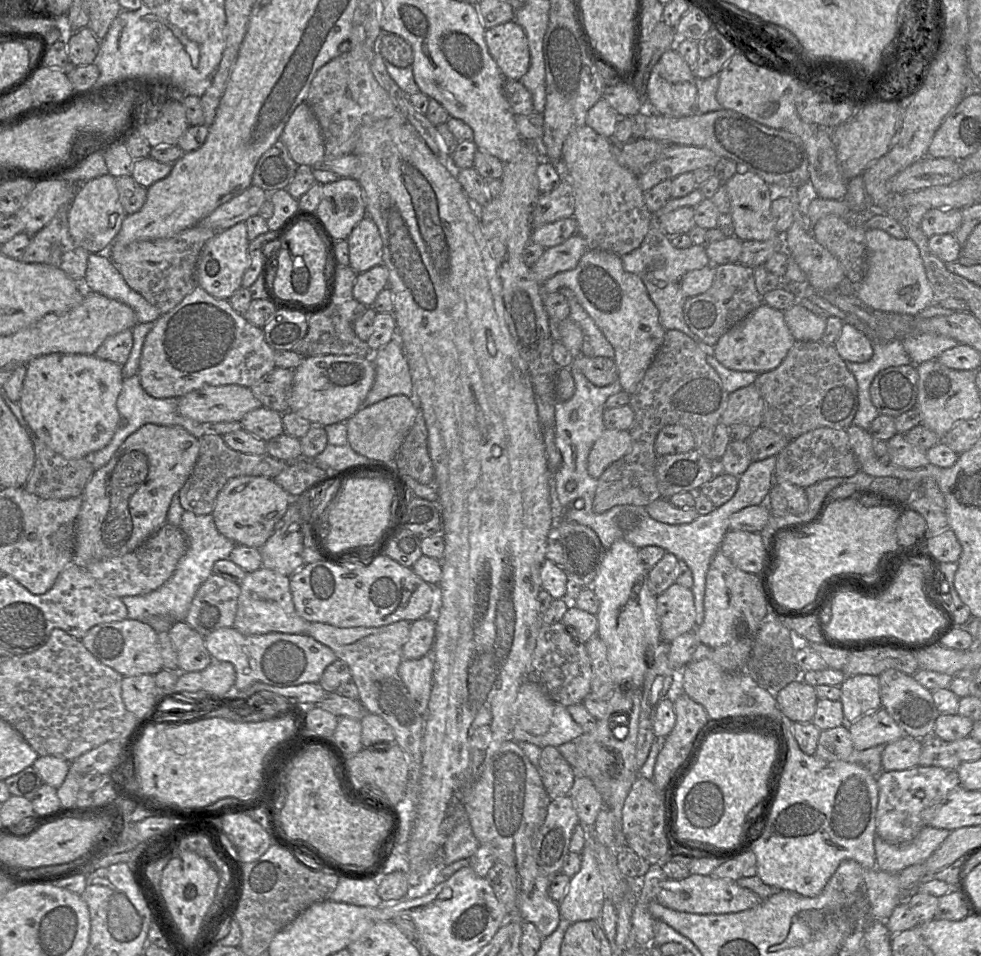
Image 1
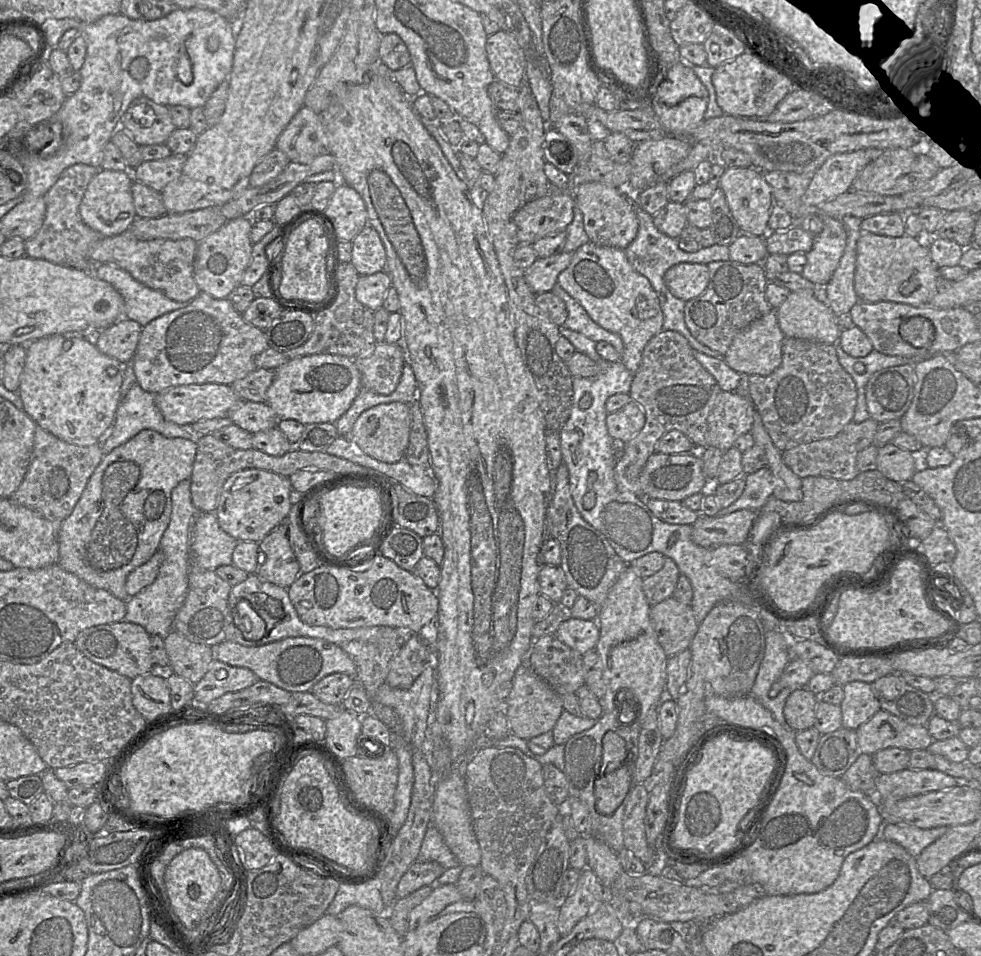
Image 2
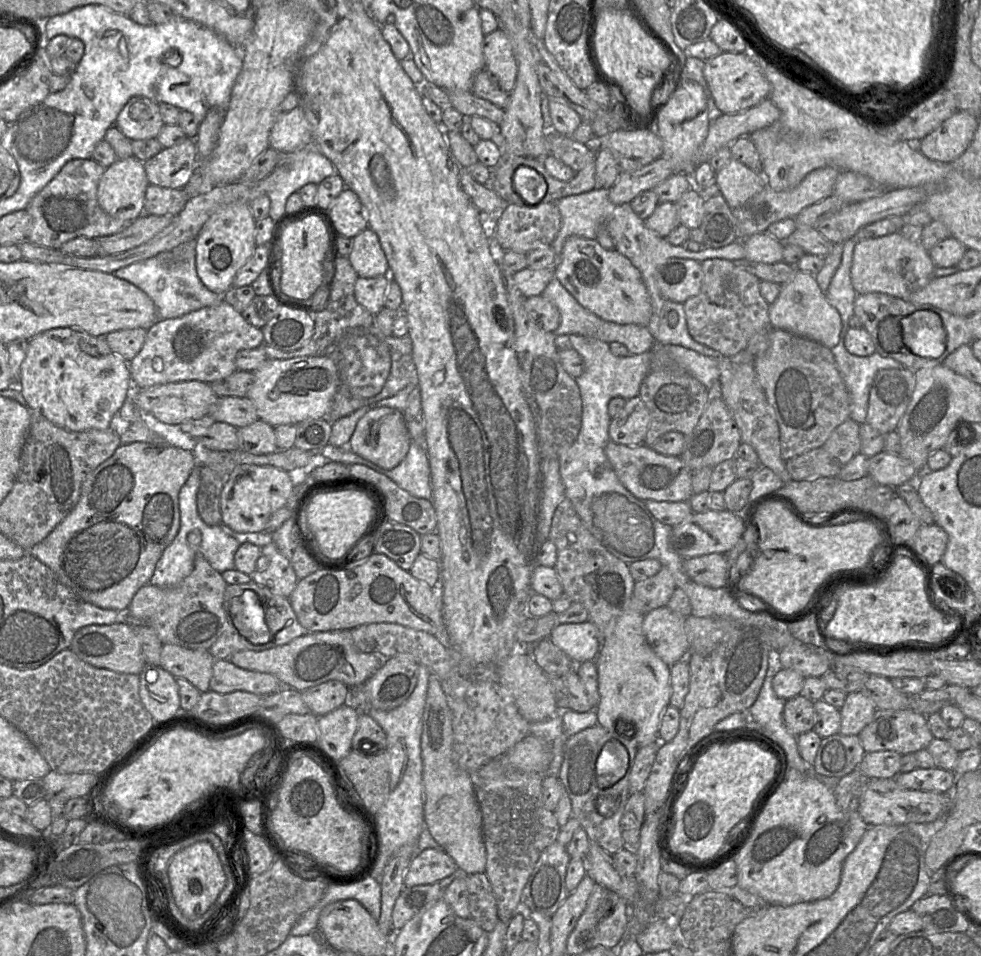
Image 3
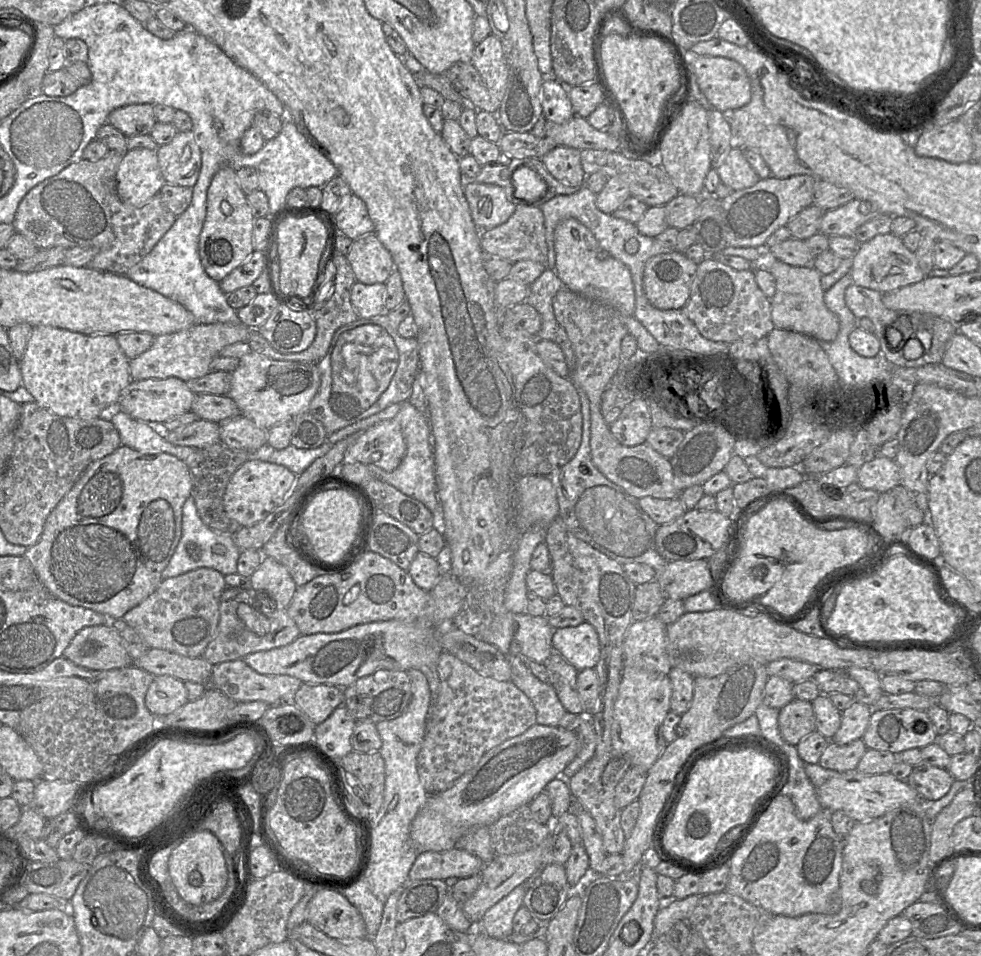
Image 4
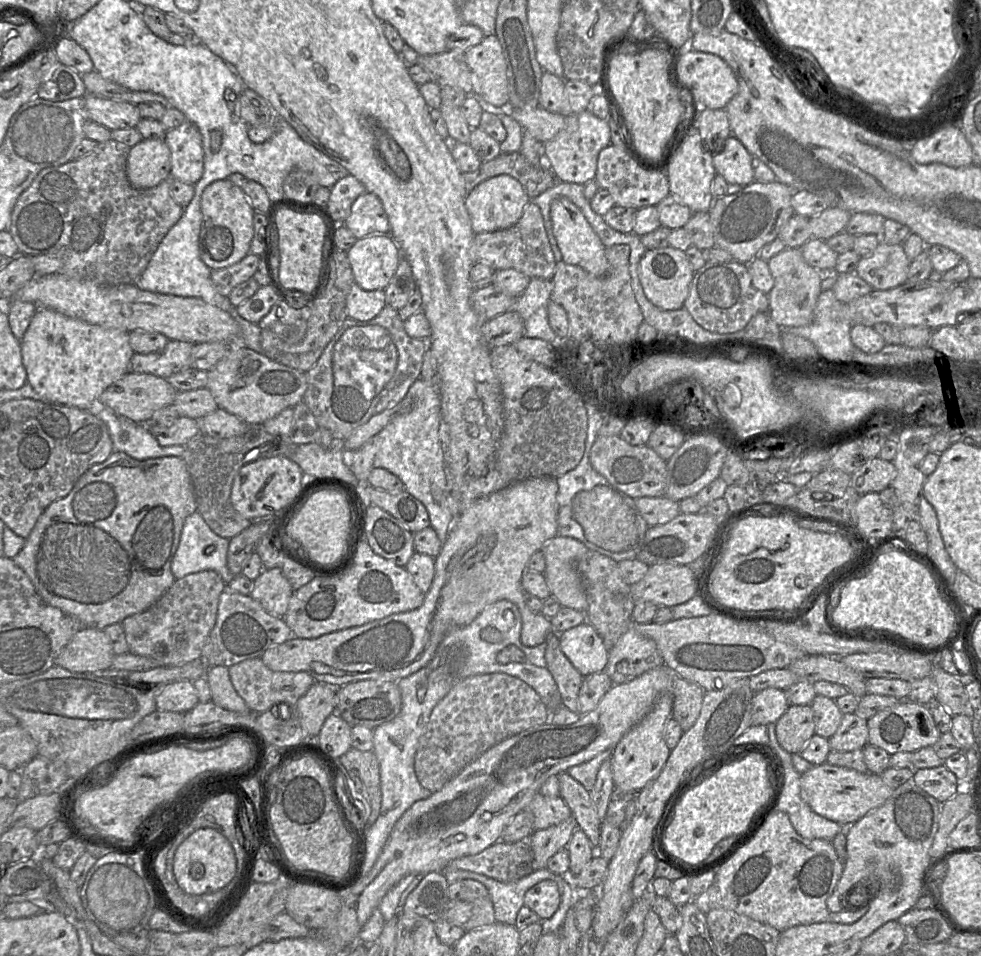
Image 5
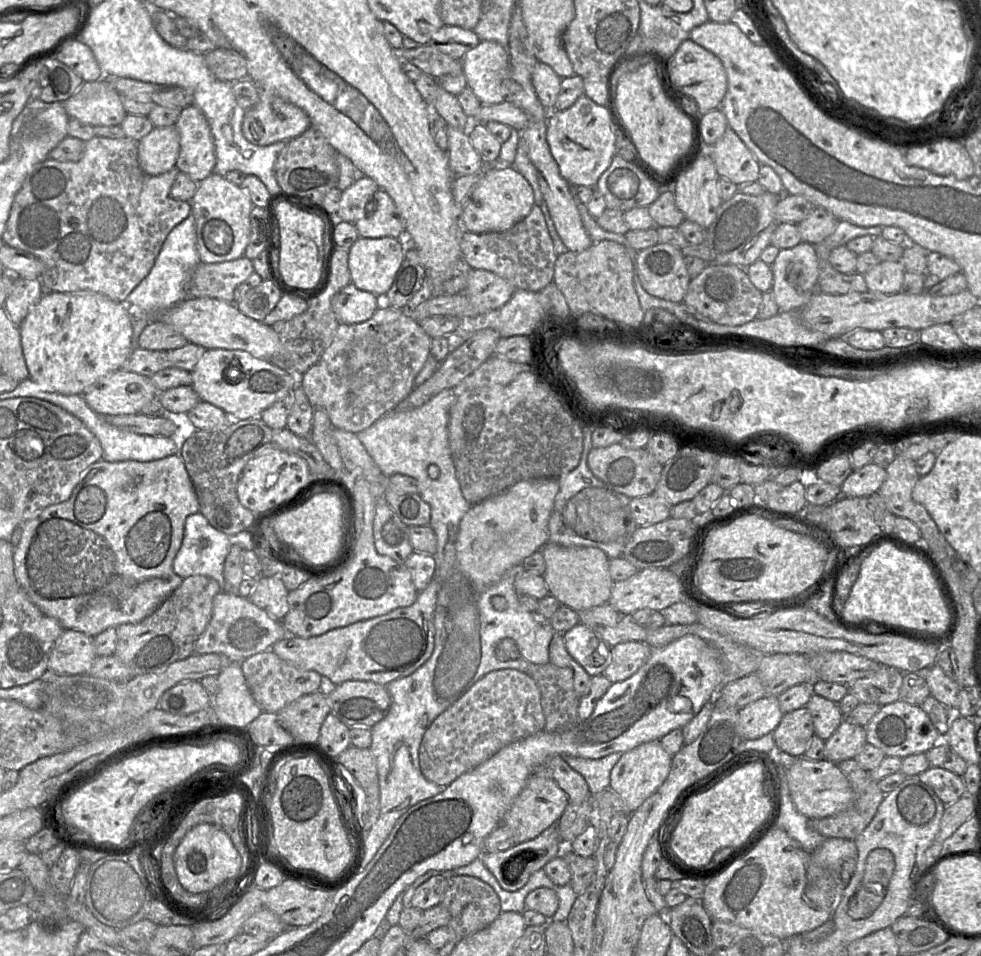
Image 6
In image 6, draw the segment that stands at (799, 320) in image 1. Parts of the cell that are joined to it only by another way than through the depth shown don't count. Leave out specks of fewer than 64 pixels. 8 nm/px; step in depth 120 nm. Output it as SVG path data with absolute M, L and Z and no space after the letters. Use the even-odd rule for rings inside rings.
M802 241L793 248L781 249L771 266L773 272L771 290L780 312L801 310L817 289L819 271L815 246Z

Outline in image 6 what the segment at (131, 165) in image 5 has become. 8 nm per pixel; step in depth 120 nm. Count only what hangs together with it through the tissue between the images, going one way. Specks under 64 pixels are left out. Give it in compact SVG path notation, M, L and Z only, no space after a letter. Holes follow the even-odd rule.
M175 125L154 127L138 142L138 162L148 175L163 174L176 166L180 136Z

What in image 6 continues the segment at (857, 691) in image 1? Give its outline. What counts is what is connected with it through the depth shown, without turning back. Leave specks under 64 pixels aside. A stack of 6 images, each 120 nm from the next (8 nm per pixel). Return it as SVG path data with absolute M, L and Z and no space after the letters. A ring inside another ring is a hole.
M842 721L826 740L825 758L833 763L855 758L867 743L866 727Z

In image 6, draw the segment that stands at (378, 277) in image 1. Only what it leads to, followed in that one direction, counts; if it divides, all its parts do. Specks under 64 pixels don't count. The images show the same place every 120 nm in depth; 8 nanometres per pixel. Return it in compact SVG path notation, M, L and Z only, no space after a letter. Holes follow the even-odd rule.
M352 282L333 296L331 305L339 323L345 324L364 322L378 309L377 295L358 289Z

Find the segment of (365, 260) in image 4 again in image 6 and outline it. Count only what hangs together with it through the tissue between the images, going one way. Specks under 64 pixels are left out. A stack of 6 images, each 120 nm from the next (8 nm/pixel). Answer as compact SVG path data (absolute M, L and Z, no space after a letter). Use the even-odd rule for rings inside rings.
M359 237L348 253L351 282L375 295L387 293L404 258L400 242L393 237Z

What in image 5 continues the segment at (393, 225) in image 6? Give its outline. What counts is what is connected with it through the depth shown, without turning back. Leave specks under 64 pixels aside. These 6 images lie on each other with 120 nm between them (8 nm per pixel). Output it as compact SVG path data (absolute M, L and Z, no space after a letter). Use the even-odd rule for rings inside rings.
M369 192L357 197L351 206L347 219L342 223L356 239L361 239L373 234L390 234L390 225L387 215L379 198Z

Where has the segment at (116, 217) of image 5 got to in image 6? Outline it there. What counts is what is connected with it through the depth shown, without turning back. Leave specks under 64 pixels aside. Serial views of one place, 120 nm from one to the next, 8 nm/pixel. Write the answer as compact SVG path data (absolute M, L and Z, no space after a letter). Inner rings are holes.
M94 136L84 142L84 151L77 161L58 161L51 158L38 163L25 178L22 187L16 193L5 231L2 235L4 244L12 248L26 251L43 263L41 282L44 292L72 293L90 291L101 294L113 301L126 303L131 292L151 271L155 260L171 230L191 214L191 202L176 200L171 196L170 190L180 171L175 166L171 170L156 176L145 174L138 162L138 142L124 137L120 139Z

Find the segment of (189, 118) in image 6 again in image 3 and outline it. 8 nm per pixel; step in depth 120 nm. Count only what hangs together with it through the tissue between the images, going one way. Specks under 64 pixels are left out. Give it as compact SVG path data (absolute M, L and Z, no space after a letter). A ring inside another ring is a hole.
M187 137L177 145L163 148L143 164L149 184L183 189L198 164L195 139Z

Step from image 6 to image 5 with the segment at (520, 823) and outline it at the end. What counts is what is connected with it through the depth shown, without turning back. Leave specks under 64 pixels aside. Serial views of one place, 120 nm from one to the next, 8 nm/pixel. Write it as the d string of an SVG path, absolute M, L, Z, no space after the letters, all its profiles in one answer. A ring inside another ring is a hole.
M537 793L526 809L534 815L534 830L557 825L570 817L572 812L561 796L547 797Z

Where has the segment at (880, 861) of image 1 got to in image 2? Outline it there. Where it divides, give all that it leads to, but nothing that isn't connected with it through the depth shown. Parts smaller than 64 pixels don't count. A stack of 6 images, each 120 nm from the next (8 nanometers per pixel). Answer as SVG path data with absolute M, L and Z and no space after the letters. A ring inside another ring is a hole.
M885 823L881 829L880 838L901 845L910 855L917 857L947 830L947 826L921 829L911 825Z

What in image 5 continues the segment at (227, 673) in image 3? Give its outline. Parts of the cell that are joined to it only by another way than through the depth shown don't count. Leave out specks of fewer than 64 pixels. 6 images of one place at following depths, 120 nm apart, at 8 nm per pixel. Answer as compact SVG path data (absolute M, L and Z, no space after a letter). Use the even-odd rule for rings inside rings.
M261 658L244 660L230 666L228 670L234 689L254 714L261 714L274 705L281 706L281 714L288 714L290 707L294 707L298 699L315 683L314 678L304 671L272 671Z

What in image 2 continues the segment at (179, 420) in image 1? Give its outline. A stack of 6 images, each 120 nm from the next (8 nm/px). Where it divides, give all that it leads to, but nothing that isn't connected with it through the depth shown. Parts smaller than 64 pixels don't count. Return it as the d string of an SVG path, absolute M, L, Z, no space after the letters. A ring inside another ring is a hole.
M135 382L127 394L121 398L116 415L113 421L113 431L107 437L102 439L102 449L104 455L110 453L113 449L124 444L144 429L151 429L168 438L186 438L198 442L201 436L191 427L192 425L177 425L164 418L156 405L155 395L145 391Z

